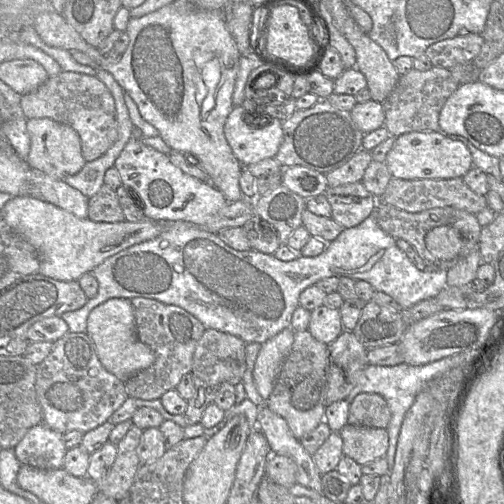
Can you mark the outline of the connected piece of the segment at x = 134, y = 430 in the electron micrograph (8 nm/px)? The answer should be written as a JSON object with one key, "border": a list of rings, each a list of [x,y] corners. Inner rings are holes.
{"border":[[[134,424],[125,437],[117,445],[117,456],[109,473],[99,481],[95,481],[97,491],[120,501],[129,496],[134,477],[141,466],[137,447],[142,430]]]}

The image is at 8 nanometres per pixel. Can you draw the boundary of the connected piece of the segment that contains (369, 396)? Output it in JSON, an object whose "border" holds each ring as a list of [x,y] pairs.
{"border":[[[360,393],[350,403],[347,424],[386,429],[391,412],[386,400],[376,393]]]}

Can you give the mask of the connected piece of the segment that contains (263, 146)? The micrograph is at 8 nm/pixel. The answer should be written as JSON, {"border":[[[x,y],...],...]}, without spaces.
{"border":[[[234,106],[224,125],[224,134],[233,154],[243,166],[275,158],[283,141],[279,119],[259,119]]]}

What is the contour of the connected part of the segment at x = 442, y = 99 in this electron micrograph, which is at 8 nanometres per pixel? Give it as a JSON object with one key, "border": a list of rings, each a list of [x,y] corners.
{"border":[[[433,66],[427,71],[412,68],[399,77],[396,86],[382,103],[384,127],[395,138],[410,132],[439,130],[440,111],[458,86],[447,68]]]}

